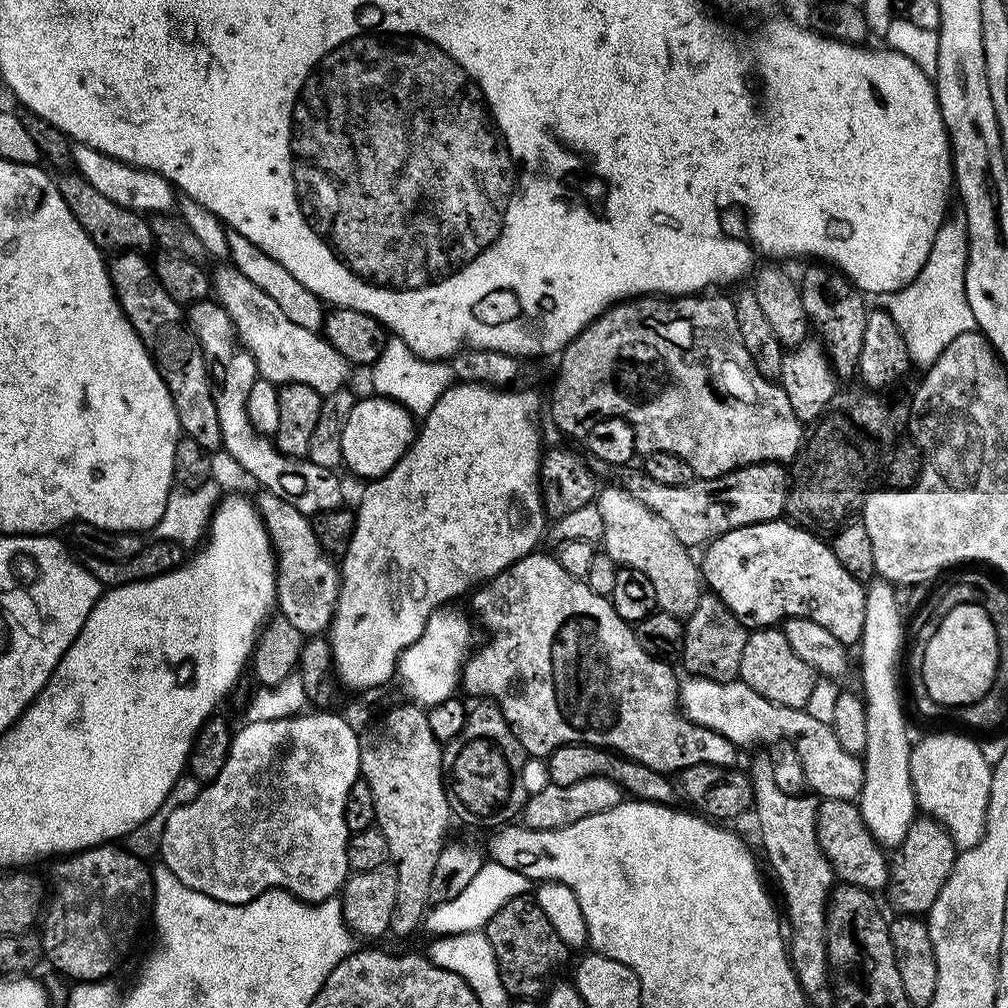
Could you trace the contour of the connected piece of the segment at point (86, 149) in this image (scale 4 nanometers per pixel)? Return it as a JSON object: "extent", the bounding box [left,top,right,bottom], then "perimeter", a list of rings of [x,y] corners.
{"extent":[72,144,178,214],"perimeter":[[[76,144],[72,148],[72,162],[75,171],[86,178],[94,190],[100,191],[105,198],[110,198],[110,202],[118,202],[118,206],[141,214],[168,214],[177,207],[178,196],[172,183],[149,168],[135,168],[133,164],[110,158],[85,144]]]}

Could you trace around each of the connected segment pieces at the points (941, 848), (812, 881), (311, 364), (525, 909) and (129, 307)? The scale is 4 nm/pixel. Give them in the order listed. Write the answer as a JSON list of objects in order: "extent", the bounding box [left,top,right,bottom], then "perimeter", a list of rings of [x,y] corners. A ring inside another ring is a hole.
[{"extent":[888,815,958,917],"perimeter":[[[921,815],[912,821],[910,830],[906,830],[906,838],[902,838],[894,855],[888,870],[888,900],[897,913],[923,917],[934,906],[942,886],[946,886],[946,878],[950,878],[958,855],[956,843],[937,820]]]},{"extent":[750,756,834,993],"perimeter":[[[756,756],[750,767],[752,781],[752,803],[756,812],[756,824],[760,827],[760,844],[764,847],[764,856],[780,883],[780,890],[784,894],[786,912],[786,947],[788,958],[792,962],[792,971],[796,973],[796,980],[805,993],[820,992],[828,984],[828,947],[826,946],[826,918],[828,917],[828,897],[832,895],[834,887],[834,873],[826,854],[822,854],[822,846],[818,842],[816,829],[817,801],[811,795],[791,796],[782,785],[776,781],[776,768],[764,756]]]},{"extent":[211,266,350,397],"perimeter":[[[225,266],[211,273],[212,292],[218,303],[230,316],[230,322],[236,327],[236,339],[243,351],[256,360],[259,379],[269,380],[277,386],[290,382],[302,382],[314,386],[321,397],[345,387],[349,382],[350,365],[320,332],[306,330],[306,326],[294,326],[282,309],[267,294],[262,294],[250,278],[242,278],[238,269]]]},{"extent":[482,894,570,1000],"perimeter":[[[528,894],[510,898],[482,931],[493,947],[501,984],[509,997],[516,1000],[543,997],[553,979],[552,971],[570,956],[569,948],[554,934],[554,926],[550,926],[546,914],[542,914],[542,906]]]},{"extent":[107,252,222,454],"perimeter":[[[122,252],[113,255],[107,261],[108,277],[116,295],[116,301],[120,303],[120,309],[126,314],[130,326],[134,326],[138,338],[142,338],[162,382],[166,382],[166,390],[170,390],[170,398],[178,414],[181,433],[194,438],[194,442],[198,442],[198,446],[202,446],[210,454],[216,454],[216,451],[219,453],[222,448],[222,426],[218,426],[218,410],[214,410],[212,378],[208,375],[208,363],[204,357],[204,351],[189,325],[185,309],[178,302],[174,302],[170,294],[166,294],[166,289],[162,287],[162,282],[158,282],[155,267],[150,260],[147,260],[148,258],[143,252]]]}]

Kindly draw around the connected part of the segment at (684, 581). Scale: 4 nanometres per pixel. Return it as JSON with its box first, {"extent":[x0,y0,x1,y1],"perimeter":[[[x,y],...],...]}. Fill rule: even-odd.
{"extent":[594,487,702,618],"perimeter":[[[627,487],[599,489],[594,501],[595,506],[601,512],[604,536],[602,547],[608,551],[608,556],[613,560],[613,565],[621,568],[633,568],[642,570],[646,578],[654,585],[654,596],[657,609],[666,614],[679,618],[687,618],[694,614],[698,606],[702,589],[700,589],[700,576],[702,568],[692,557],[693,553],[662,522],[658,514],[646,510],[638,498],[628,493]]]}

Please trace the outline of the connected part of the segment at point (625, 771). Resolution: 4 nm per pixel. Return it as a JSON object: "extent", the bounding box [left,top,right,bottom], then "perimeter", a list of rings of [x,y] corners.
{"extent":[546,744,673,804],"perimeter":[[[559,744],[546,757],[546,764],[547,779],[558,786],[570,786],[571,783],[581,782],[582,779],[601,776],[616,783],[629,797],[654,804],[673,803],[672,788],[668,785],[669,777],[665,773],[650,770],[650,766],[642,766],[637,760],[629,760],[626,756],[599,748],[596,744]]]}

